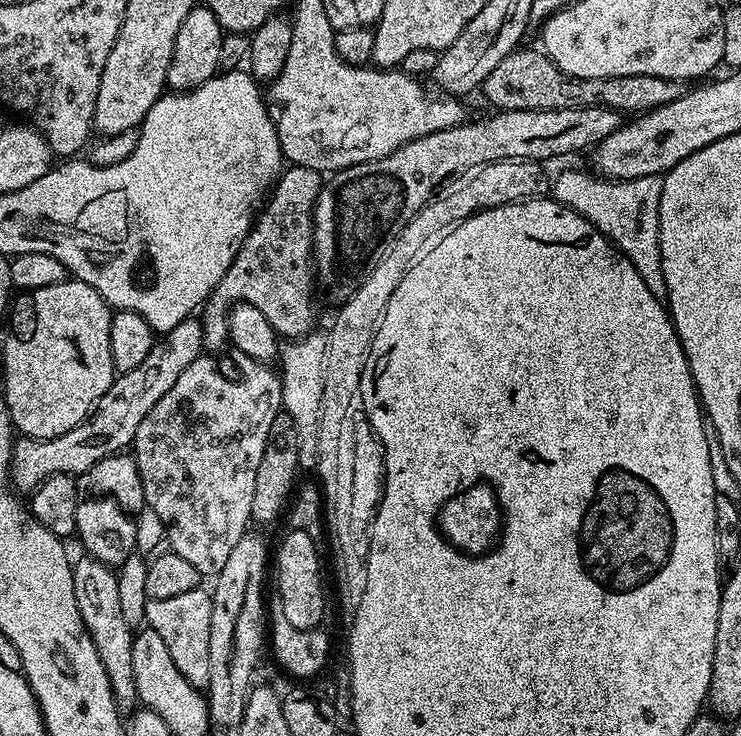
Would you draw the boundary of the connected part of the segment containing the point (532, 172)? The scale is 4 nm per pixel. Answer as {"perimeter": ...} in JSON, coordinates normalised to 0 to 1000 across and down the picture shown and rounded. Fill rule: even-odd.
{"perimeter":[[[673,217],[652,223],[642,232],[630,235],[622,243],[626,245],[622,250],[611,249],[603,258],[595,260],[570,285],[564,285],[564,291],[559,291],[553,302],[548,302],[534,327],[514,345],[495,378],[480,390],[480,398],[457,414],[455,424],[459,425],[448,440],[448,451],[441,452],[443,490],[429,584],[429,628],[425,633],[425,640],[432,641],[429,656],[437,670],[437,689],[444,697],[467,696],[470,700],[475,696],[480,654],[480,580],[476,564],[486,541],[486,520],[497,477],[507,458],[507,444],[521,421],[521,410],[526,410],[526,399],[537,394],[537,383],[548,378],[551,368],[572,344],[591,334],[591,329],[596,329],[596,323],[602,323],[607,313],[617,310],[641,288],[738,268],[742,261],[742,239],[734,235],[734,228],[735,224],[726,217]]]}

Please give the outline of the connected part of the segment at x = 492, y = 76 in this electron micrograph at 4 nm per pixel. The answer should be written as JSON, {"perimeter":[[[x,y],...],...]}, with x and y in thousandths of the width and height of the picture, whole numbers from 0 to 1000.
{"perimeter":[[[711,63],[683,73],[661,101],[656,101],[650,126],[676,152],[688,149],[764,149],[765,147],[795,147],[808,141],[838,155],[868,155],[899,144],[926,124],[924,110],[883,106],[877,101],[850,101],[829,106],[775,106],[758,95],[733,68],[723,71]]]}

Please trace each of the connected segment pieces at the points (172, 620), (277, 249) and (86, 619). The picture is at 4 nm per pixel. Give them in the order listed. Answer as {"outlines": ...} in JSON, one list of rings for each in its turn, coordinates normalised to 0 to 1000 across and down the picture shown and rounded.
{"outlines":[[[[271,796],[262,802],[251,802],[251,807],[240,807],[236,813],[201,814],[194,836],[198,852],[213,856],[219,872],[224,872],[224,883],[229,883],[235,905],[240,905],[240,916],[246,916],[251,927],[271,938],[279,936],[283,927],[285,834],[286,804]]],[[[398,226],[382,230],[381,238],[366,257],[359,276],[350,284],[340,310],[335,315],[335,322],[327,329],[321,345],[316,345],[316,356],[310,356],[310,367],[305,367],[305,372],[300,372],[300,383],[294,383],[294,389],[274,414],[275,429],[273,428],[270,442],[275,450],[275,470],[282,480],[296,480],[309,466],[308,425],[314,416],[321,413],[336,413],[347,421],[354,421],[359,438],[364,438],[364,443],[378,459],[413,457],[428,444],[426,413],[421,409],[421,370],[424,375],[421,283],[426,279],[433,254],[433,235]]],[[[113,753],[109,757],[108,762],[104,760],[97,768],[100,818],[105,818],[105,834],[111,834],[111,845],[127,872],[127,883],[132,883],[132,894],[138,894],[138,905],[143,908],[143,921],[148,921],[157,961],[162,963],[163,969],[173,970],[186,957],[178,895],[181,855],[173,849],[165,834],[157,777],[147,768],[132,764],[121,754]]]]}

